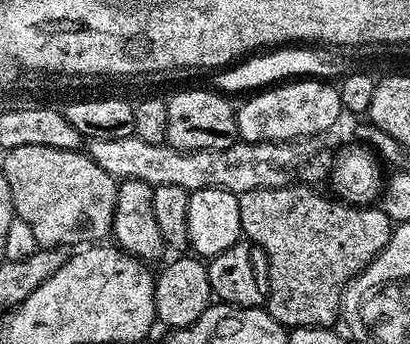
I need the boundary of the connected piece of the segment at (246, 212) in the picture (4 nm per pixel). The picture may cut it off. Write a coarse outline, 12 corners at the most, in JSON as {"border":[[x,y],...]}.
{"border":[[301,183],[241,194],[281,325],[340,317],[390,238],[380,207]]}

